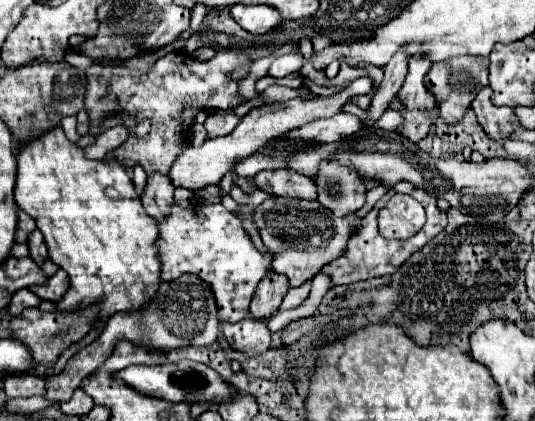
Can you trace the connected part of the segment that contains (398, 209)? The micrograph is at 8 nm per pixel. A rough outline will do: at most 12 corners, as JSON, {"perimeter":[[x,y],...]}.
{"perimeter":[[395,194],[379,212],[385,238],[407,240],[425,224],[423,206]]}

